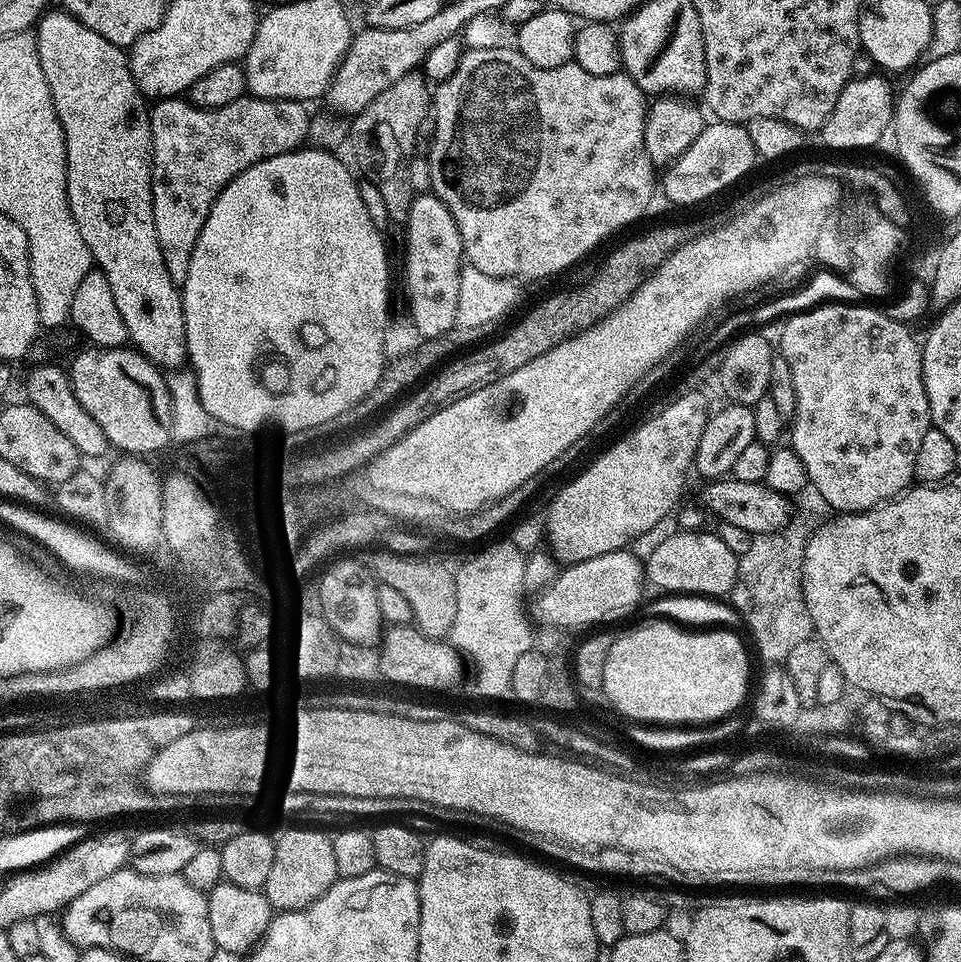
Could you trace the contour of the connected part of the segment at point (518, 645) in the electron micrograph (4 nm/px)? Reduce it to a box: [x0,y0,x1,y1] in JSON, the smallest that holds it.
[450,540,534,697]

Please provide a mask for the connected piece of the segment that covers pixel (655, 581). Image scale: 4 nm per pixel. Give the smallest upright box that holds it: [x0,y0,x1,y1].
[643,530,738,598]

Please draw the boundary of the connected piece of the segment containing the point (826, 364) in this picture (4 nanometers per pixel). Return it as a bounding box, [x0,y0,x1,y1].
[778,302,930,513]

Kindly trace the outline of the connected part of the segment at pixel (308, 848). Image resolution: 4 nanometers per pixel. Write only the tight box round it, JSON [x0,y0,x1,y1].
[263,828,338,913]

